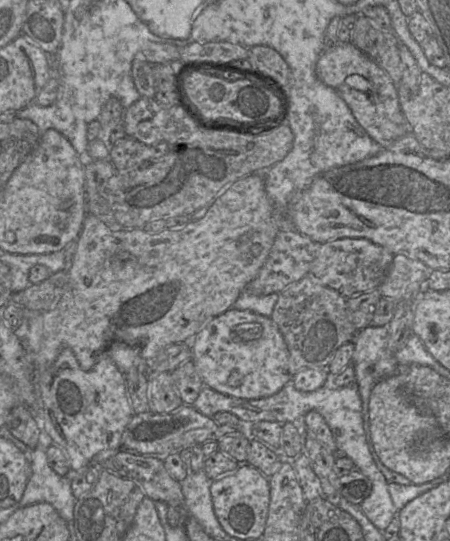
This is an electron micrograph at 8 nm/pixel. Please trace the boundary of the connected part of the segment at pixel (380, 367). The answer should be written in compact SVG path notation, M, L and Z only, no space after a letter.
M369 325L364 329L358 331L352 341L355 345L355 349L353 352L351 364L355 370L355 383L358 387L358 391L362 401L362 416L364 423L364 431L372 458L388 483L410 485L412 484L412 482L408 478L388 469L378 457L374 449L370 434L368 406L371 390L379 381L383 380L382 376L387 376L392 372L395 372L396 375L396 369L398 368L399 365L404 365L410 358L413 357L413 355L415 355L415 353L418 353L418 355L422 355L422 353L425 353L425 350L427 349L425 348L421 339L414 334L412 334L408 338L406 344L398 351L390 351L388 349L388 339L389 339L388 326L376 327Z

